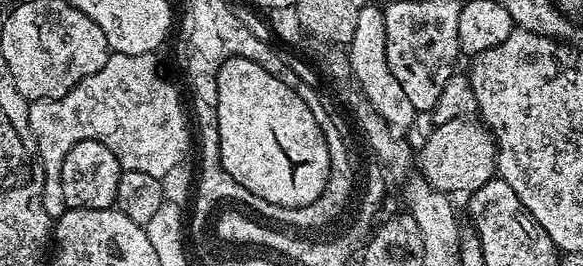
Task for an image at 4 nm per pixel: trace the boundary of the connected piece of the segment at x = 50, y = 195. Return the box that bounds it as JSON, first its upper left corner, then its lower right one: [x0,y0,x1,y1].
[29,54,193,216]

